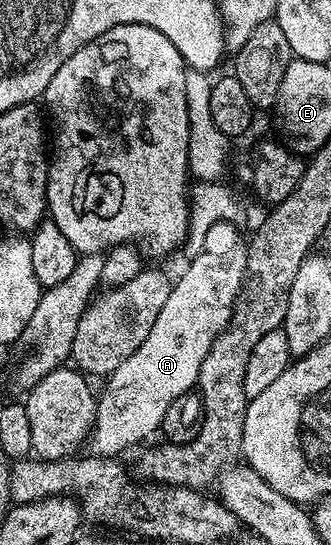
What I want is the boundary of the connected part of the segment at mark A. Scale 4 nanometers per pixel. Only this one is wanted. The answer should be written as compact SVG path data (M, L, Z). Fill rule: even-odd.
M218 221L211 230L208 231L204 238L203 249L192 258L189 258L186 270L182 273L182 278L175 280L170 286L170 294L168 295L168 303L164 303L164 308L160 310L160 315L156 315L156 323L152 323L152 331L148 331L148 339L144 339L144 343L140 343L140 347L136 347L136 351L132 351L132 355L128 355L128 359L124 359L124 363L120 363L120 367L116 367L114 373L109 374L108 380L105 382L106 390L100 393L97 398L98 410L96 411L96 419L94 420L93 430L88 438L88 449L91 454L99 457L117 458L118 453L122 453L125 449L133 447L137 441L142 441L145 437L150 437L153 433L157 434L162 427L164 419L164 411L168 411L168 407L172 407L175 399L180 399L180 395L191 392L198 384L198 376L200 375L200 363L204 363L204 355L208 355L208 351L212 347L212 343L216 338L226 330L230 320L234 317L234 304L238 302L238 295L242 291L242 282L246 280L246 247L248 244L247 238L241 237L238 234L237 224L229 221Z

